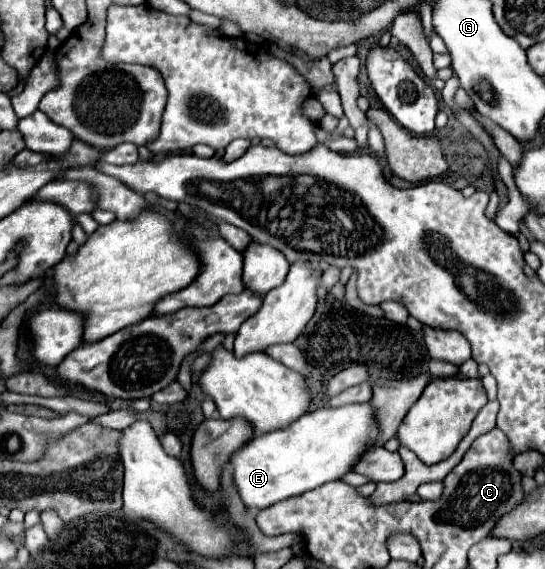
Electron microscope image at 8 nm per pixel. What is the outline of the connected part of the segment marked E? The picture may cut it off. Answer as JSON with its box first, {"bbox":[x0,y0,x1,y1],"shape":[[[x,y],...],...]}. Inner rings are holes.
{"bbox":[230,403,378,509],"shape":[[[354,403],[354,405],[342,405],[342,407],[322,407],[312,413],[302,415],[294,423],[290,423],[284,429],[270,431],[266,435],[258,435],[252,441],[246,443],[240,451],[236,451],[230,459],[234,467],[234,481],[238,487],[238,493],[246,507],[254,509],[266,509],[282,499],[302,495],[306,491],[312,491],[320,487],[322,483],[336,481],[348,471],[354,469],[354,465],[376,447],[378,441],[378,423],[374,419],[374,407],[372,403]]]}

